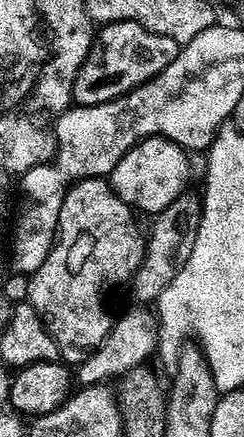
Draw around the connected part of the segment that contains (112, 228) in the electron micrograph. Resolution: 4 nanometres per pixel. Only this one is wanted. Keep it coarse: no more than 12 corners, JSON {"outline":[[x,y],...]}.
{"outline":[[105,178],[66,188],[30,306],[59,348],[101,348],[106,290],[146,251]]}

